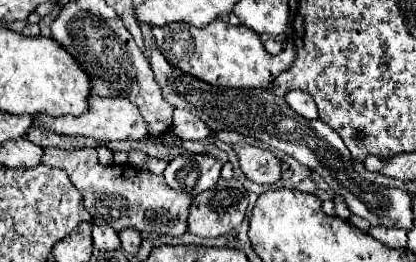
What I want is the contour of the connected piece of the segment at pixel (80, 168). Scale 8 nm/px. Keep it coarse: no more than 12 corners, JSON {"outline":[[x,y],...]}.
{"outline":[[45,149],[95,225],[181,237],[193,203],[95,149]]}

